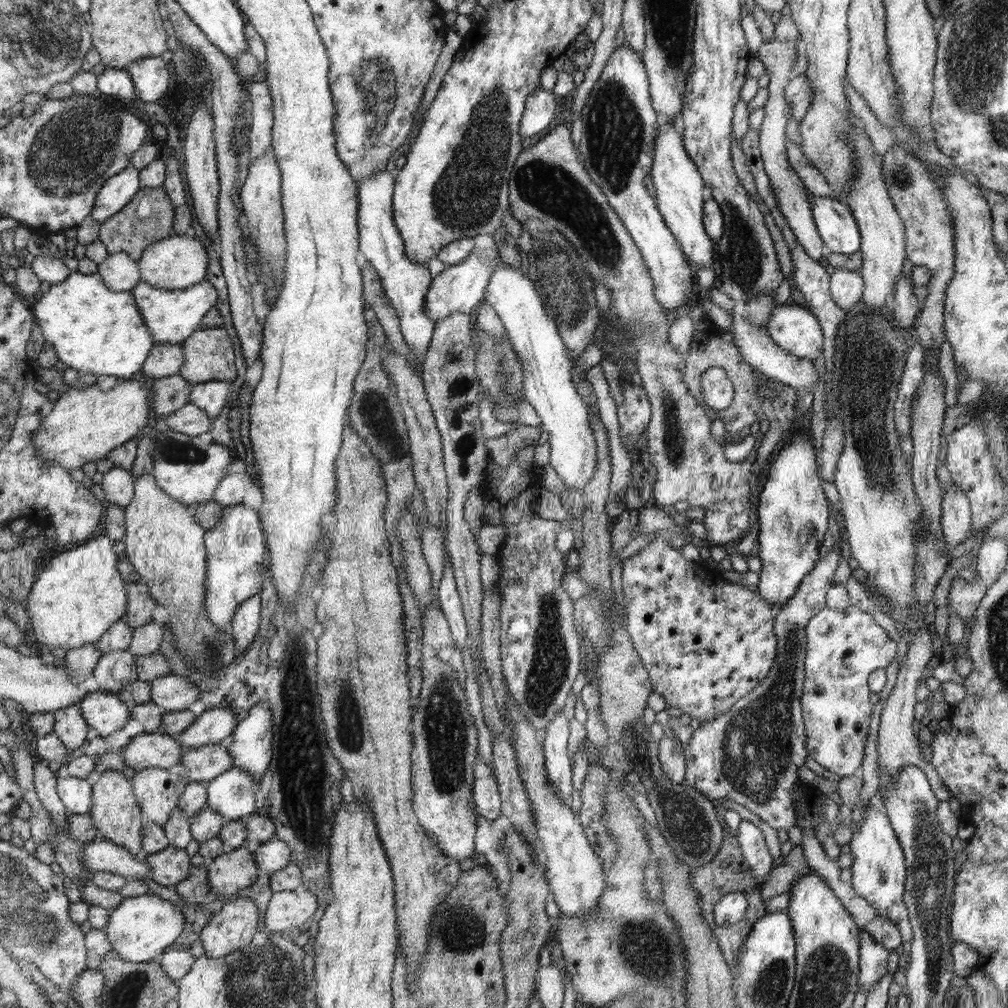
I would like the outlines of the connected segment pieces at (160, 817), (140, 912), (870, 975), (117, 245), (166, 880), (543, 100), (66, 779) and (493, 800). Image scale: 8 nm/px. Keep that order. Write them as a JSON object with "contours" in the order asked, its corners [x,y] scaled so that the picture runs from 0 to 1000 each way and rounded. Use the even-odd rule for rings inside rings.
{"contours":[[[[147,762],[135,765],[135,769],[130,773],[134,780],[134,788],[137,791],[138,799],[141,801],[147,813],[153,817],[162,819],[169,812],[171,805],[176,801],[178,790],[183,788],[184,780],[188,775],[177,768],[170,768],[167,763]]],[[[145,887],[123,893],[110,904],[104,924],[111,942],[125,954],[142,955],[155,953],[171,938],[182,925],[183,910],[168,894]]],[[[855,922],[853,924],[853,981],[861,988],[865,977],[872,975],[873,969],[880,965],[882,942],[871,937],[861,924]]],[[[141,186],[118,211],[100,221],[98,238],[105,244],[108,253],[125,251],[137,259],[142,255],[147,244],[162,239],[173,232],[174,205],[169,193],[162,186]]],[[[170,838],[160,845],[146,847],[144,855],[153,864],[151,873],[169,881],[185,873],[190,859],[185,843]]],[[[536,86],[523,97],[516,132],[520,137],[538,131],[552,115],[552,95]]],[[[60,768],[57,786],[67,808],[85,808],[92,799],[92,774],[73,772]]],[[[478,751],[471,755],[471,777],[469,796],[473,805],[484,814],[492,813],[497,809],[497,790],[490,771],[490,764],[486,763]]]]}

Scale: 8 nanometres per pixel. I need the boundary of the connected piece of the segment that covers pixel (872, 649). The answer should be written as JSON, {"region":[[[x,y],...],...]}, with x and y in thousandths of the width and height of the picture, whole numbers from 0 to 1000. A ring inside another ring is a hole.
{"region":[[[840,600],[836,605],[817,602],[801,620],[801,647],[799,653],[799,672],[797,679],[797,716],[800,721],[801,744],[803,750],[819,764],[841,771],[855,758],[855,748],[861,730],[861,718],[867,698],[863,696],[862,675],[868,665],[878,664],[889,649],[893,649],[893,637],[885,633],[885,625],[878,625],[870,619],[865,609]]]}

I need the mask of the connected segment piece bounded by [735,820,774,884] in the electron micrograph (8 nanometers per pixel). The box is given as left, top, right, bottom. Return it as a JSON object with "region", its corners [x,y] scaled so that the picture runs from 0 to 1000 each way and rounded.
{"region":[[[737,813],[731,820],[733,841],[741,857],[744,858],[746,865],[750,868],[751,874],[756,877],[768,863],[768,853],[762,845],[758,827],[754,821],[750,821],[746,815]]]}

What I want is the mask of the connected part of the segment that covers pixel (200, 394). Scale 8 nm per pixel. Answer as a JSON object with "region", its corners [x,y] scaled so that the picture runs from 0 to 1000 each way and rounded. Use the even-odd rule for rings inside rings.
{"region":[[[208,378],[191,381],[188,389],[188,400],[201,405],[212,417],[225,403],[227,380]]]}

